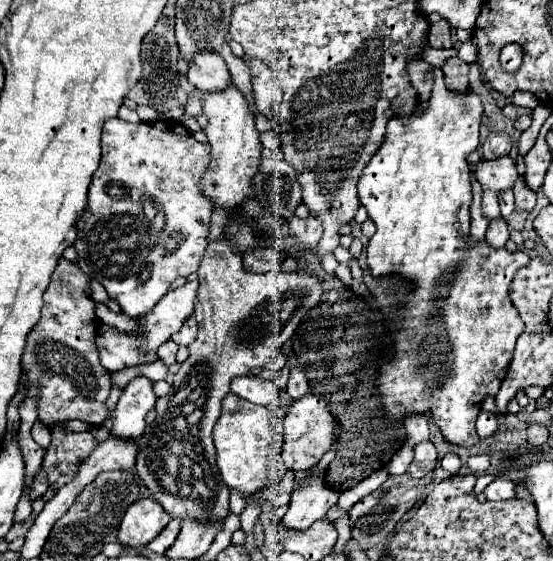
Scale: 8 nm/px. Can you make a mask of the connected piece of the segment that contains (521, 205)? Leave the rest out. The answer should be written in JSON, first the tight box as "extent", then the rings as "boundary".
{"extent":[513,159,537,211],"boundary":[[[517,159],[517,169],[519,169],[519,179],[515,181],[515,187],[513,187],[513,191],[515,191],[515,207],[519,211],[531,211],[533,205],[535,205],[537,193],[531,191],[527,185],[523,185],[525,183],[525,179],[523,179],[523,175],[525,175],[523,159]]]}

